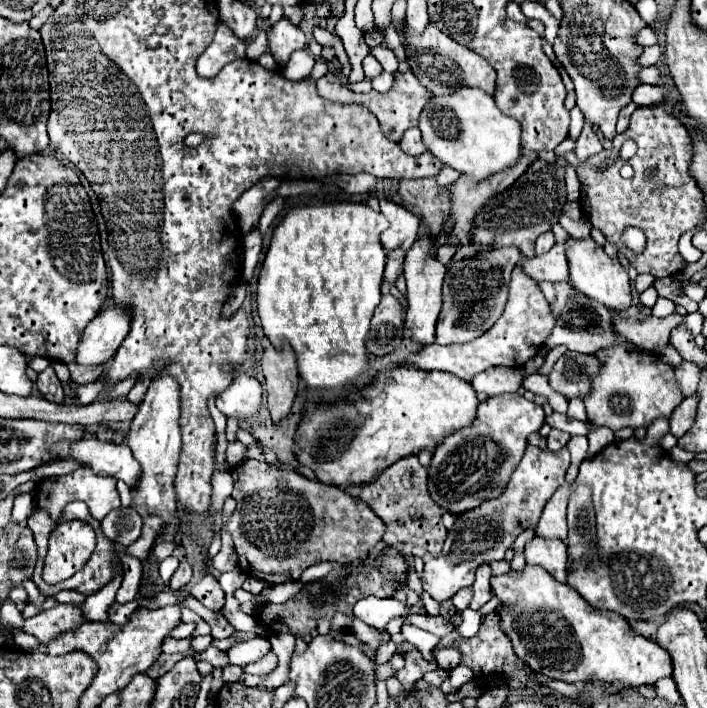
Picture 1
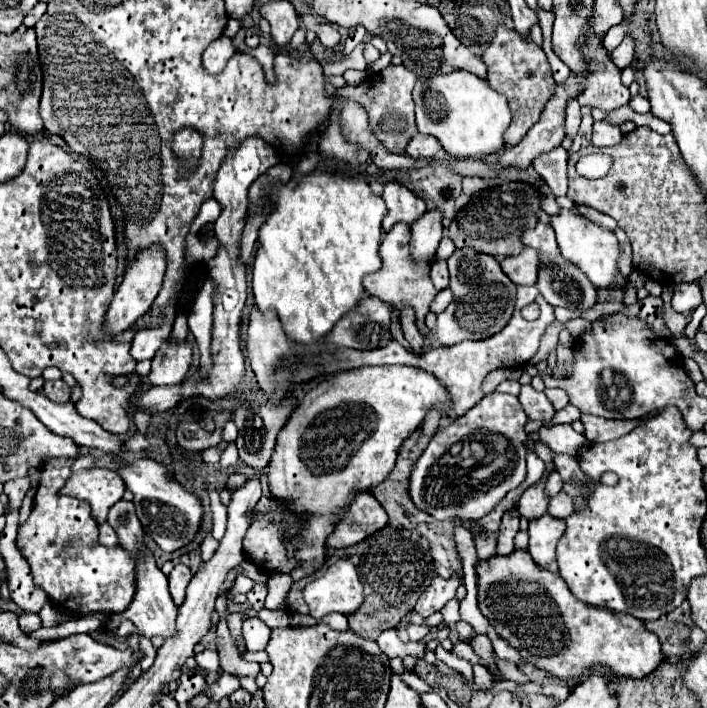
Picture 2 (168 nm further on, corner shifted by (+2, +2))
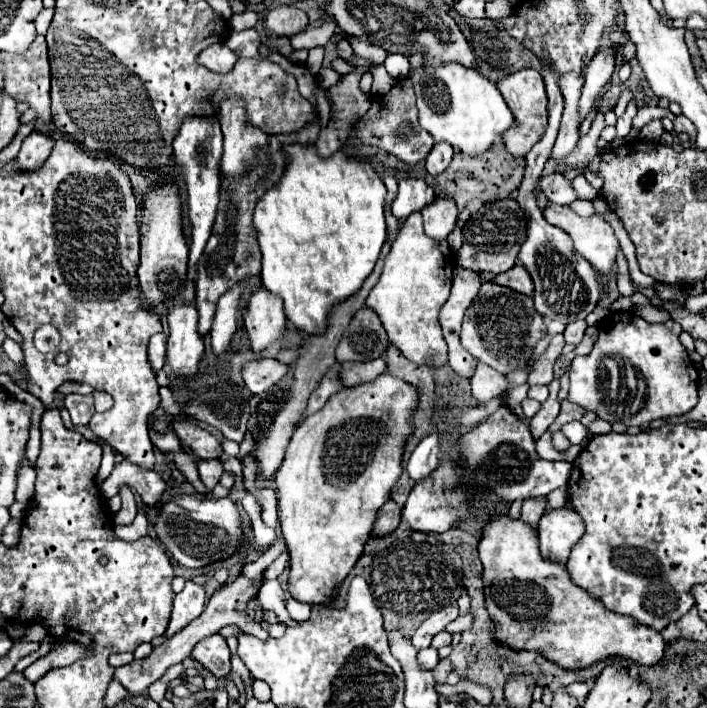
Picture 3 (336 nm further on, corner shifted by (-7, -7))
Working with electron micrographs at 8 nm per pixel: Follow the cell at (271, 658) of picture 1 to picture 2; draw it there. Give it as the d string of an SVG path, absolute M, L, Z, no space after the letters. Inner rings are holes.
M220 619L220 623L216 625L216 649L220 655L222 673L230 673L236 677L258 677L260 675L260 663L250 663L238 655L236 643L232 635L228 633L224 619Z

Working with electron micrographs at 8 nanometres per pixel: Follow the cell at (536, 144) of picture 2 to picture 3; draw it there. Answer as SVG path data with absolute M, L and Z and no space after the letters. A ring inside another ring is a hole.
M609 34L603 36L601 48L587 66L585 74L585 86L583 86L583 96L581 96L581 120L589 114L593 100L597 98L599 90L609 82L609 78L615 72L615 52L613 52L613 42L609 40Z

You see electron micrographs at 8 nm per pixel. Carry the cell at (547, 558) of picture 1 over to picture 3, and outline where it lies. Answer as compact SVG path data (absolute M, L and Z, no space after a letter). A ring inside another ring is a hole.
M569 506L547 510L537 526L543 556L553 556L565 564L573 544L583 536L583 518Z

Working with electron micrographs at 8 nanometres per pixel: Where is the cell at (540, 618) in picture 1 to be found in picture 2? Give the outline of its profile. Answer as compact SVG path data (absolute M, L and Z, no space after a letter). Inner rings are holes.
M514 551L508 557L496 555L484 563L478 563L476 573L478 573L478 607L482 615L490 621L496 633L510 643L510 647L520 651L524 661L532 663L538 669L548 671L556 679L570 681L594 667L608 667L616 677L640 679L650 675L664 661L658 637L652 631L648 631L640 619L578 601L570 593L564 579L536 565L528 551Z

